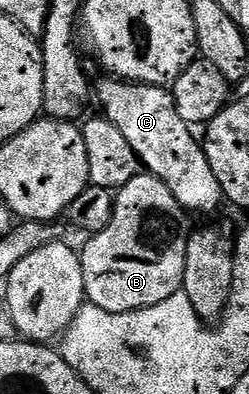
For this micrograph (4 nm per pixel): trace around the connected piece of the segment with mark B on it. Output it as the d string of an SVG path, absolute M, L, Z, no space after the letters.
M148 171L116 190L111 223L92 234L80 250L88 304L126 313L155 307L182 292L189 239L181 225L189 220L190 214L171 195L171 187Z

